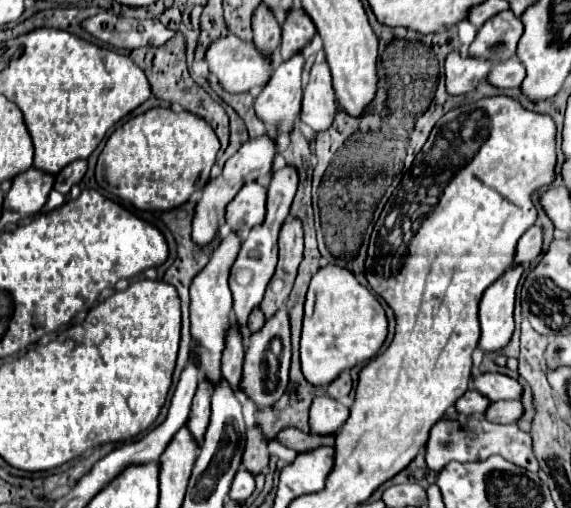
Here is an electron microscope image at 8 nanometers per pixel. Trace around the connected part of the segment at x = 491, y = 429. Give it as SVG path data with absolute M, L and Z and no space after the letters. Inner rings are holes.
M473 416L473 418L465 418L465 420L441 420L433 426L433 434L427 440L427 466L435 472L439 472L441 468L445 468L451 460L457 462L477 462L477 460L485 460L493 454L503 456L505 460L531 470L531 472L539 472L539 464L537 460L531 456L531 442L529 442L529 434L519 430L515 424L493 424L487 422L485 416ZM467 432L467 434L463 434ZM469 432L477 432L477 434L469 434Z

